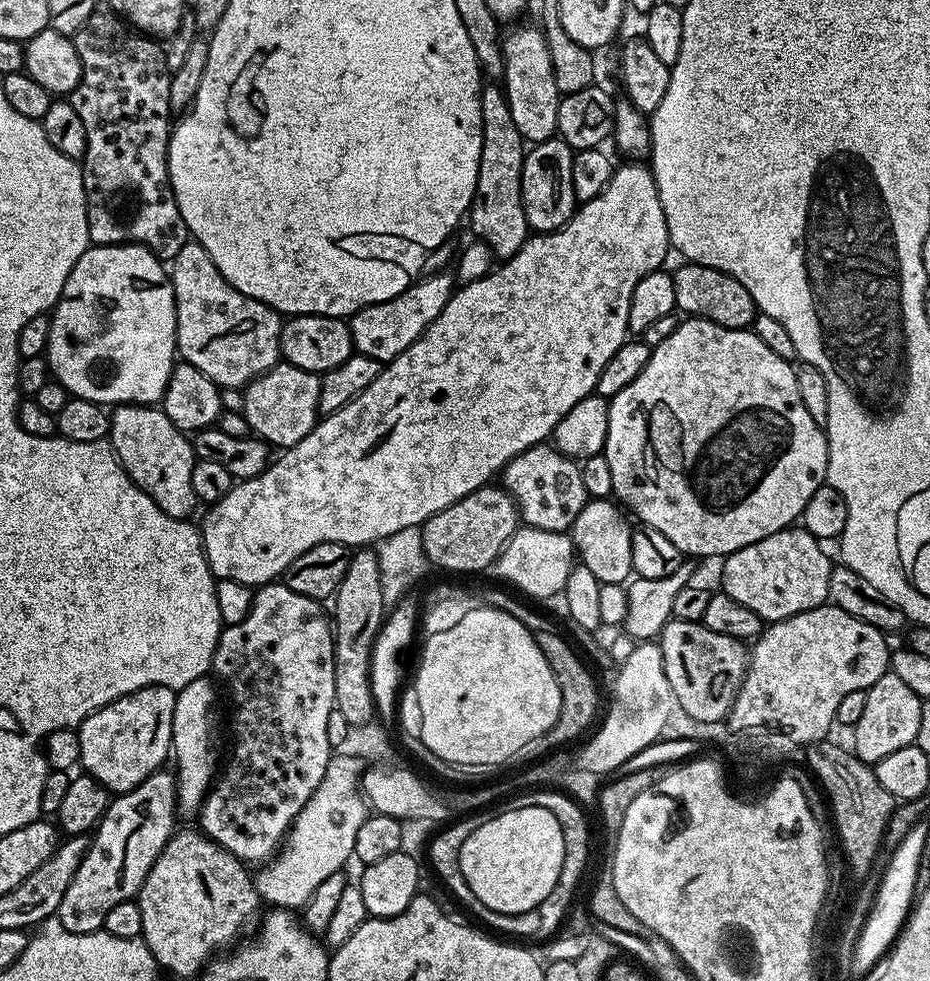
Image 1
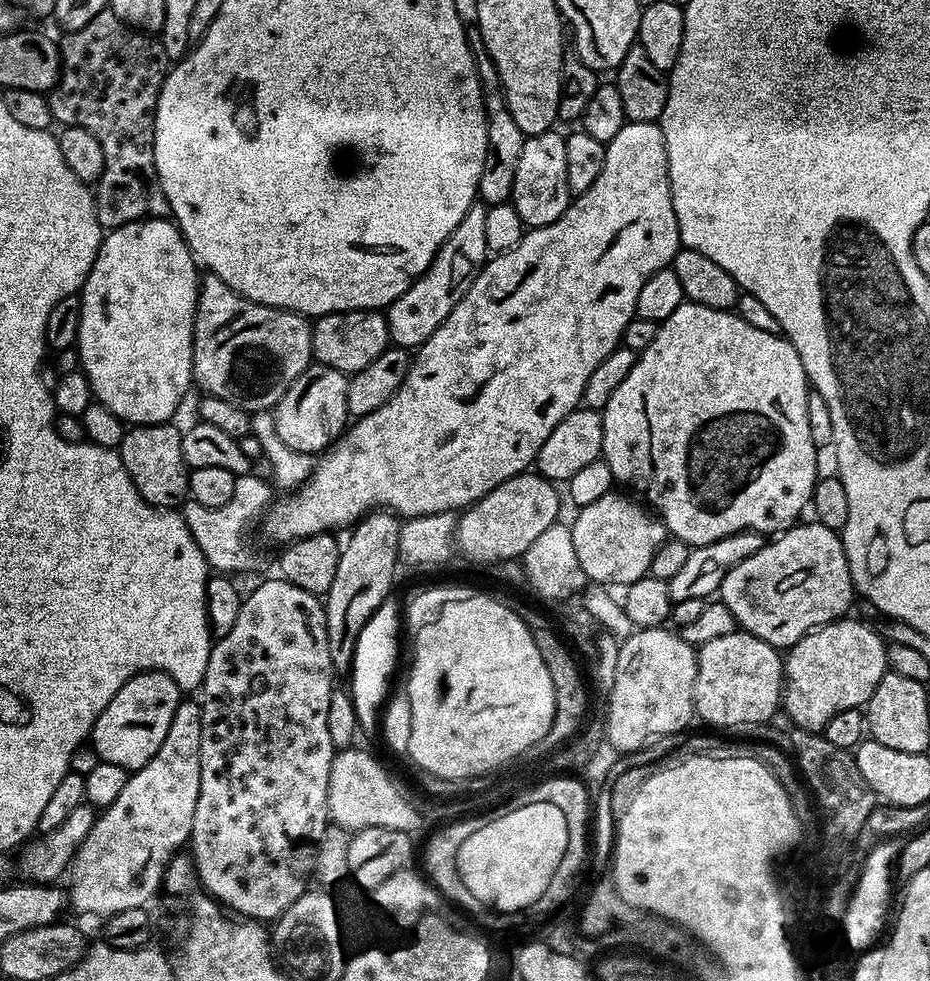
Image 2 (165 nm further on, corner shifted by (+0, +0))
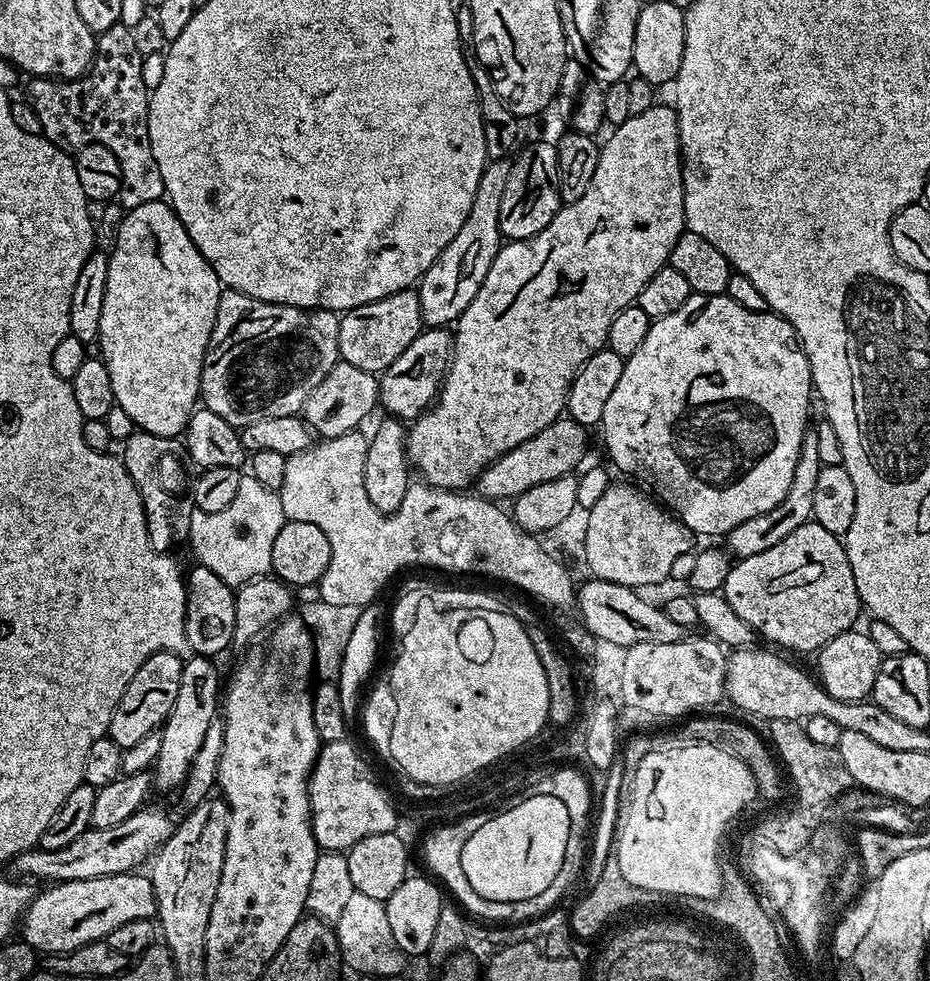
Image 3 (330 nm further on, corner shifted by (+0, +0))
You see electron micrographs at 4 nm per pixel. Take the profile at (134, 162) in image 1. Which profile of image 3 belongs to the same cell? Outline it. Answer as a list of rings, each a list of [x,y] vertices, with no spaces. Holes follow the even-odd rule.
[[[125,24],[110,26],[96,36],[96,54],[92,67],[77,80],[32,78],[27,82],[29,104],[41,122],[41,133],[54,146],[74,154],[87,144],[101,144],[114,150],[120,163],[118,204],[127,210],[146,206],[146,202],[164,200],[166,193],[158,162],[150,150],[148,98],[150,84],[144,81],[144,60],[136,45],[137,33]]]

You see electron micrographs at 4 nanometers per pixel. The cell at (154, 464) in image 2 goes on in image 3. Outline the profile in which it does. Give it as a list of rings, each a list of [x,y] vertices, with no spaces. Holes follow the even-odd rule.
[[[138,430],[131,438],[123,441],[122,448],[124,465],[142,498],[152,548],[155,552],[171,553],[172,544],[183,545],[187,541],[194,509],[190,476],[188,480],[190,461],[186,449],[179,439],[143,430]]]

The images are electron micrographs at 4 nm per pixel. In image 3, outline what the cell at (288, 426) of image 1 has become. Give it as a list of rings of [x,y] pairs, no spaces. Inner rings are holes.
[[[340,360],[310,390],[310,398],[306,398],[302,409],[302,419],[317,437],[324,440],[338,438],[347,432],[357,431],[361,427],[360,423],[371,414],[377,411],[378,399],[380,396],[380,381],[377,373],[358,370],[358,366],[350,366],[350,362]]]

